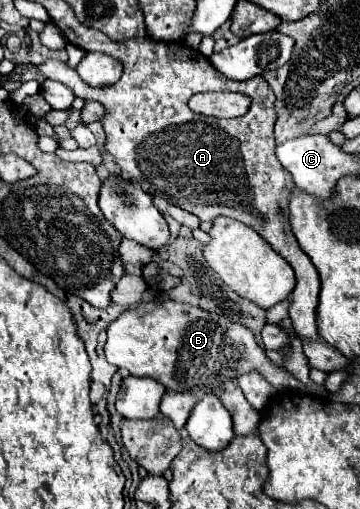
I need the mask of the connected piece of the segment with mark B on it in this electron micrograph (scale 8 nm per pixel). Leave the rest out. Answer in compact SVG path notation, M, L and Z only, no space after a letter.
M157 300L125 310L107 328L105 356L107 362L129 370L133 376L149 376L167 386L167 390L191 392L199 398L213 394L225 382L235 382L249 372L259 372L277 390L309 392L295 376L267 358L247 326L185 302Z

